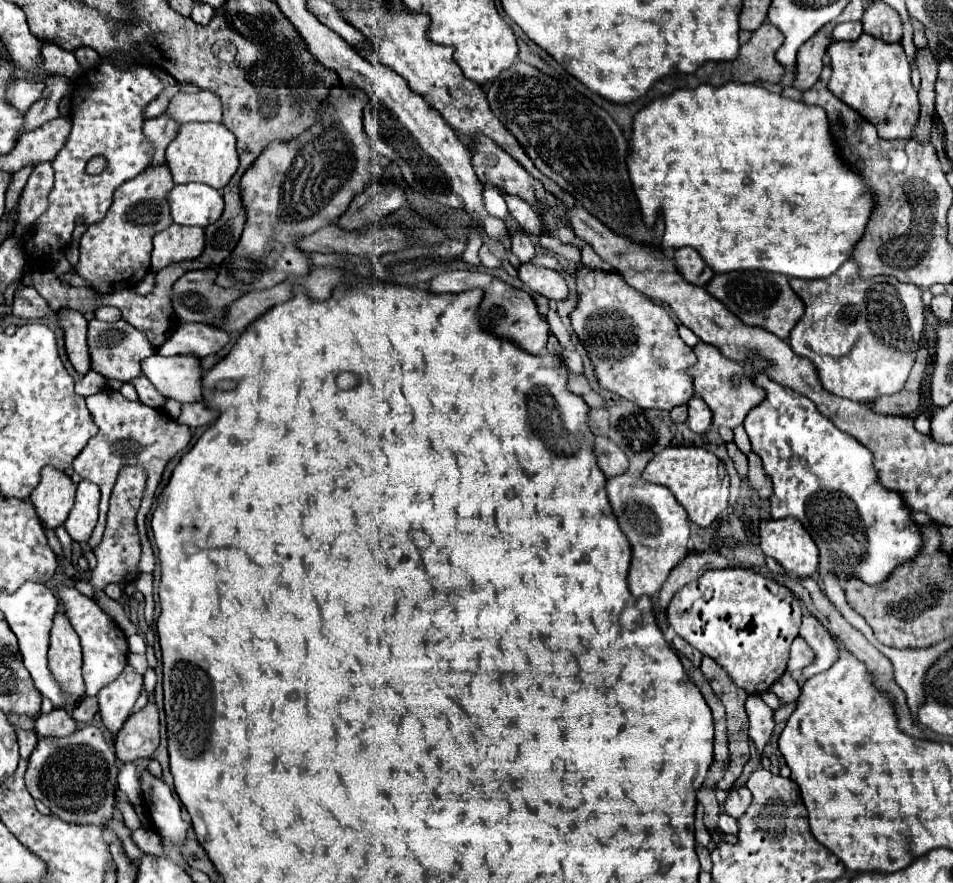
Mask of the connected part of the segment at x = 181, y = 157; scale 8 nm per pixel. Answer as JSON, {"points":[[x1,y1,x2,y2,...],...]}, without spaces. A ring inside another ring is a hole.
{"points":[[189,122,179,126,179,134,167,148,167,166,171,170,173,182,203,182,217,190,225,188,239,168,239,154,235,148,235,136,223,124,209,122]]}

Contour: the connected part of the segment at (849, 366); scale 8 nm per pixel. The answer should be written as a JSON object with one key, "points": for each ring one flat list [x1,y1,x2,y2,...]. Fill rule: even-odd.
{"points":[[853,258,825,280,789,278,789,284,805,302,805,314,791,330,789,344,795,354,815,364,827,392,861,404,901,392,925,328,925,306,917,286,901,284,893,276,863,280]]}

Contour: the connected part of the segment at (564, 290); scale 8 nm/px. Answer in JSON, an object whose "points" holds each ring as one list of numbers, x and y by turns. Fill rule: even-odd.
{"points":[[533,262,519,266,519,278,535,292,541,294,553,302,561,302,569,296,569,288,565,284,565,278,549,268,535,266]]}

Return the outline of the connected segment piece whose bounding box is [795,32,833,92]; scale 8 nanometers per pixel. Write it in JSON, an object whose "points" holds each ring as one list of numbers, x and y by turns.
{"points":[[817,32,813,38,809,38,797,54,797,78,795,78,795,88,799,90,809,90,817,80,823,70,823,58,825,50,831,44,831,36,825,36]]}

